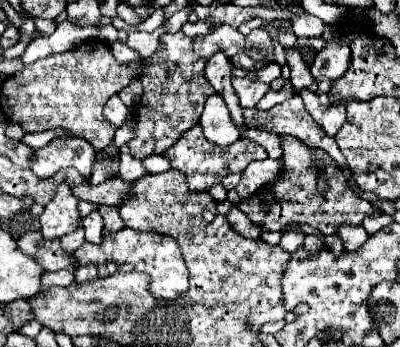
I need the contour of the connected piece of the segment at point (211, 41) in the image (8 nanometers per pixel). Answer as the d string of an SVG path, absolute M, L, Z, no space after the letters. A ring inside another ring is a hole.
M218 26L212 32L208 32L208 36L196 36L196 40L192 40L192 48L194 52L198 52L200 56L208 58L208 52L224 52L226 56L234 56L242 50L244 46L244 34L238 32L232 26Z

